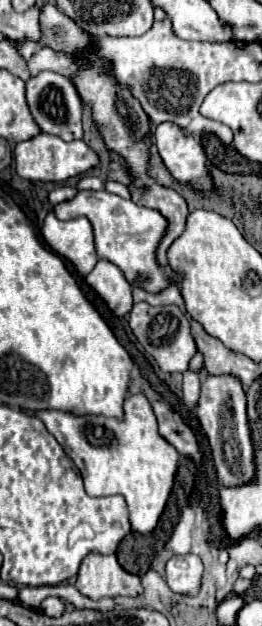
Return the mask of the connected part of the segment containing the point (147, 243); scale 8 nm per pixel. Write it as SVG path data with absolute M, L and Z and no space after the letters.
M81 190L73 200L57 204L55 216L59 220L87 216L95 230L97 256L119 266L129 284L137 282L137 288L143 288L147 292L161 292L169 284L181 282L181 278L183 278L181 272L175 272L173 268L161 266L157 262L157 248L167 232L167 220L165 220L165 216L161 216L161 212L139 206L133 200L125 200L125 198L105 192L105 190L101 190L101 192Z

